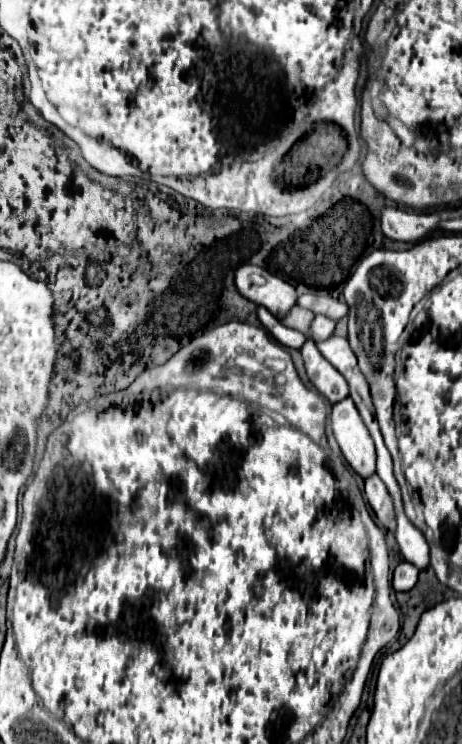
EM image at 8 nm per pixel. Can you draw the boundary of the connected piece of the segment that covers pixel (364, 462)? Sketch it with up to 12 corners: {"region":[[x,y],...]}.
{"region":[[351,398],[331,426],[349,466],[375,474],[375,444]]}

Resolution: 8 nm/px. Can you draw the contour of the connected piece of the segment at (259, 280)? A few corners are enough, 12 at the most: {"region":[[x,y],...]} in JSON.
{"region":[[241,266],[235,284],[247,300],[283,318],[297,302],[289,282]]}

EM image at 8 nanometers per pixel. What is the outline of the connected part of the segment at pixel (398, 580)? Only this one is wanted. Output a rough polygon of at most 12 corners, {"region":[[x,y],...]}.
{"region":[[401,562],[393,570],[393,588],[407,592],[415,586],[419,570]]}

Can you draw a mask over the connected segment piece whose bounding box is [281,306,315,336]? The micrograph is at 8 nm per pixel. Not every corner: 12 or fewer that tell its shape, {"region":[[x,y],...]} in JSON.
{"region":[[295,306],[281,322],[309,336],[313,312]]}

